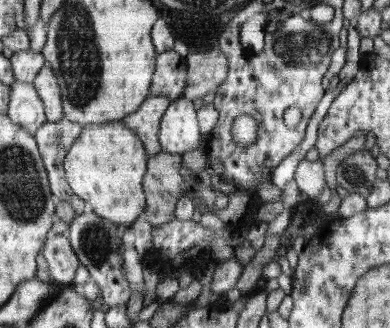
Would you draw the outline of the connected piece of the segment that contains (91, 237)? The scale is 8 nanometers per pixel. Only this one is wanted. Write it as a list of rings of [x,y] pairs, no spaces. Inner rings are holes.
[[[92,210],[76,215],[69,224],[71,246],[79,258],[79,262],[88,269],[91,279],[101,288],[104,305],[109,308],[126,305],[132,295],[129,283],[123,277],[123,259],[119,256],[121,238],[118,235],[117,223],[99,217]],[[117,230],[117,235],[115,231]]]

